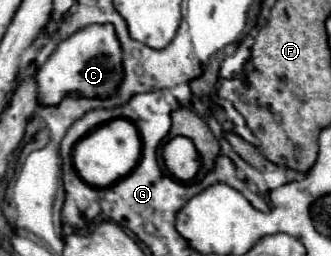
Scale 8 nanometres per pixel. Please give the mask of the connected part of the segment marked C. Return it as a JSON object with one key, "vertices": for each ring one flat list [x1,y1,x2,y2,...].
{"vertices":[[111,23,103,25,87,25,67,39,59,41,55,51,47,57,43,65,39,65,35,73,37,81,37,103,43,107,59,105,69,93,87,99,109,99,117,95,119,85,125,77,123,71,123,49,117,39,115,27]]}

